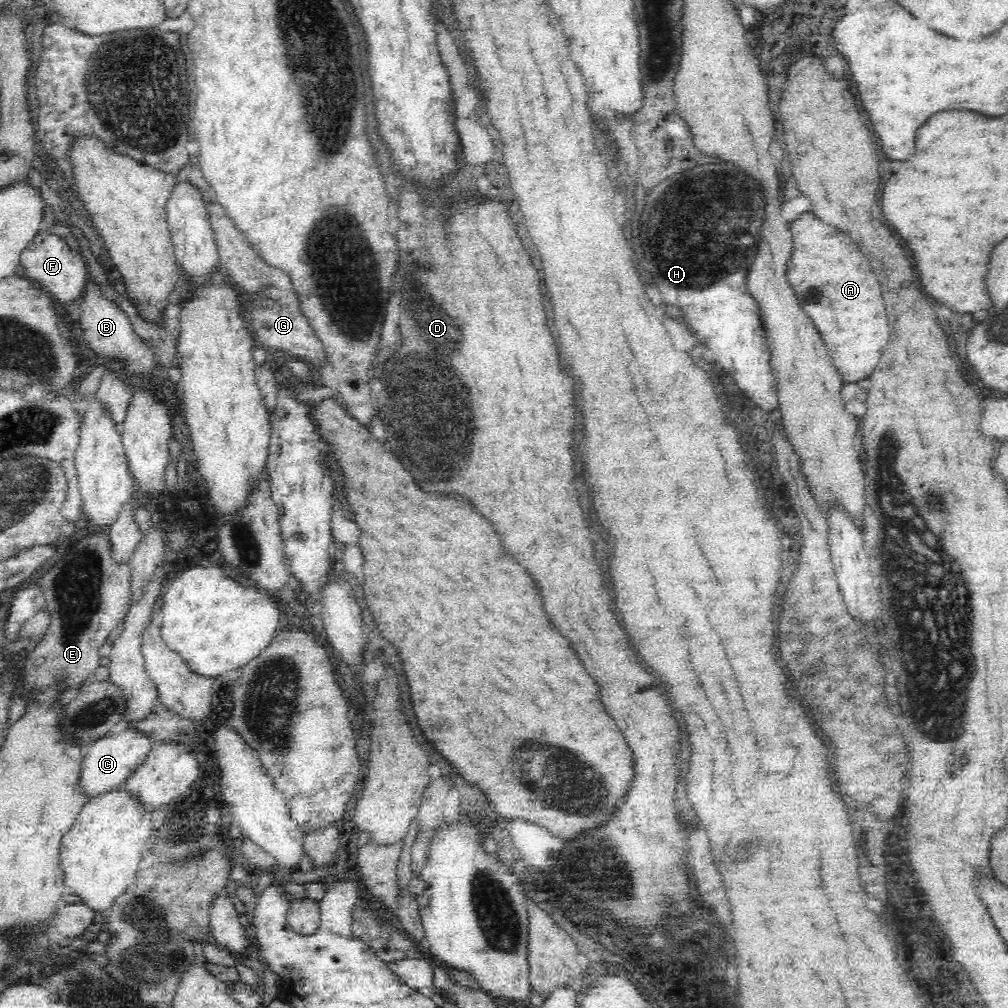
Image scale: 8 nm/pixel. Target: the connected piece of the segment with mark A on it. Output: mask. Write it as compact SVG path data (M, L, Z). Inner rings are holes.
M808 214L790 224L792 258L789 258L786 265L786 279L796 292L806 316L814 322L843 383L854 384L874 372L876 364L882 358L882 348L890 338L880 288L858 246L835 227L830 228L830 225L822 224L814 214ZM808 246L812 250L816 248L818 252L822 248L826 252L836 250L836 254L794 254L796 250L804 252Z

